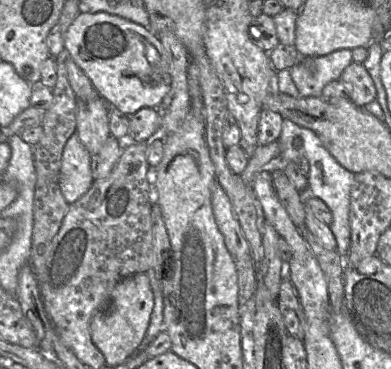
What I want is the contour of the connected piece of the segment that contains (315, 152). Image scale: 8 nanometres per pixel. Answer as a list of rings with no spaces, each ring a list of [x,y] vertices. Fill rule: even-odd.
[[[285,118],[282,122],[282,131],[278,138],[280,154],[270,161],[270,173],[274,169],[284,170],[290,162],[297,164],[299,159],[307,159],[309,162],[308,188],[311,195],[320,198],[328,206],[332,213],[330,228],[337,242],[336,252],[346,258],[351,244],[351,228],[349,223],[350,194],[354,183],[354,173],[344,168],[324,147],[318,135],[311,129],[301,127],[293,121]],[[300,137],[303,140],[301,148],[293,145],[293,140]]]

